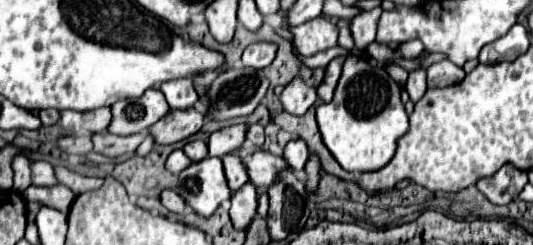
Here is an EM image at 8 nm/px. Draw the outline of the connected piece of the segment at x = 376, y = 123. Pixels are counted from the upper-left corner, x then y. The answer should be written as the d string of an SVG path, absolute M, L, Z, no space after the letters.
M349 54L333 100L317 106L317 124L325 146L343 170L371 172L389 164L397 138L409 128L409 116L401 102L399 84L385 72L383 64L359 54Z

